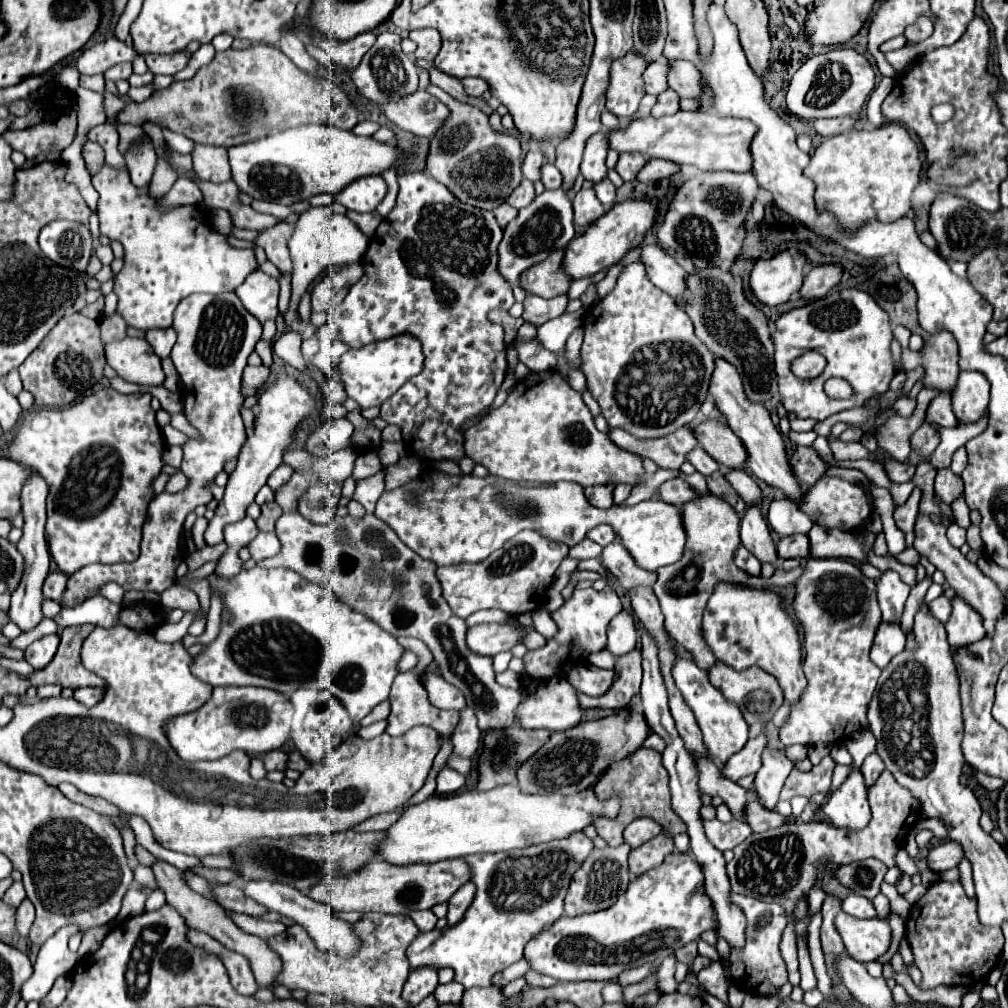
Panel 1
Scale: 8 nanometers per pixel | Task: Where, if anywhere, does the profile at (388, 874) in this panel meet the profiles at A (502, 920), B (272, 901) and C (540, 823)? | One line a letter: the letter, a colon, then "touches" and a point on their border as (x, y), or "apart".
A: touches (469, 868)
B: touches (321, 902)
C: touches (419, 862)

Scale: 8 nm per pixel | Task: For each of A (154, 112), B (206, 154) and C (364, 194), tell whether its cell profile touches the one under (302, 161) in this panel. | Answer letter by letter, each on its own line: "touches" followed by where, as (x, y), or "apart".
A: touches (291, 127)
B: touches (229, 164)
C: touches (355, 179)

